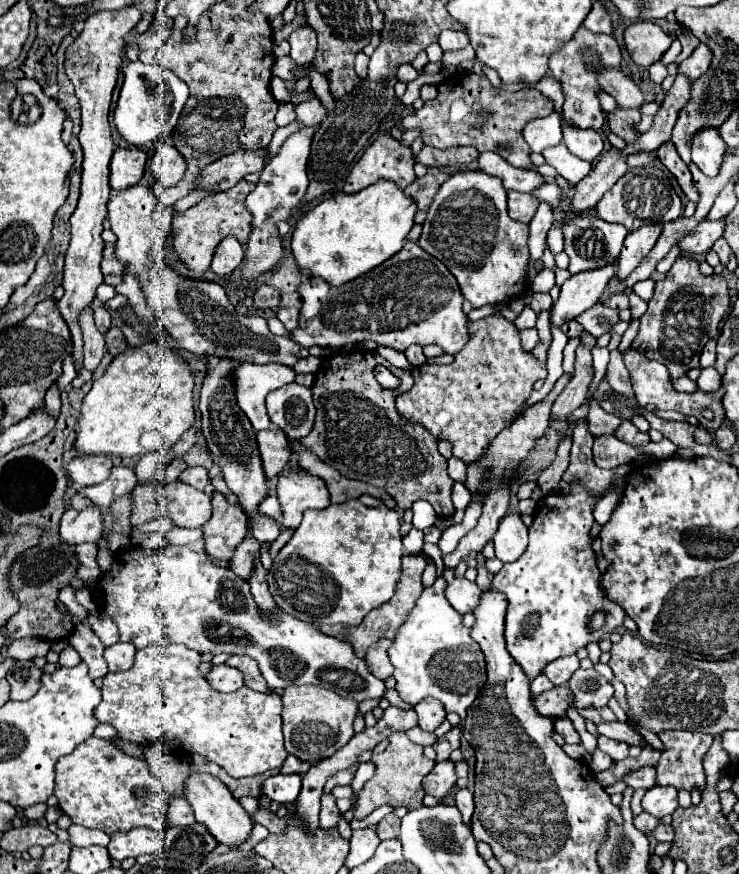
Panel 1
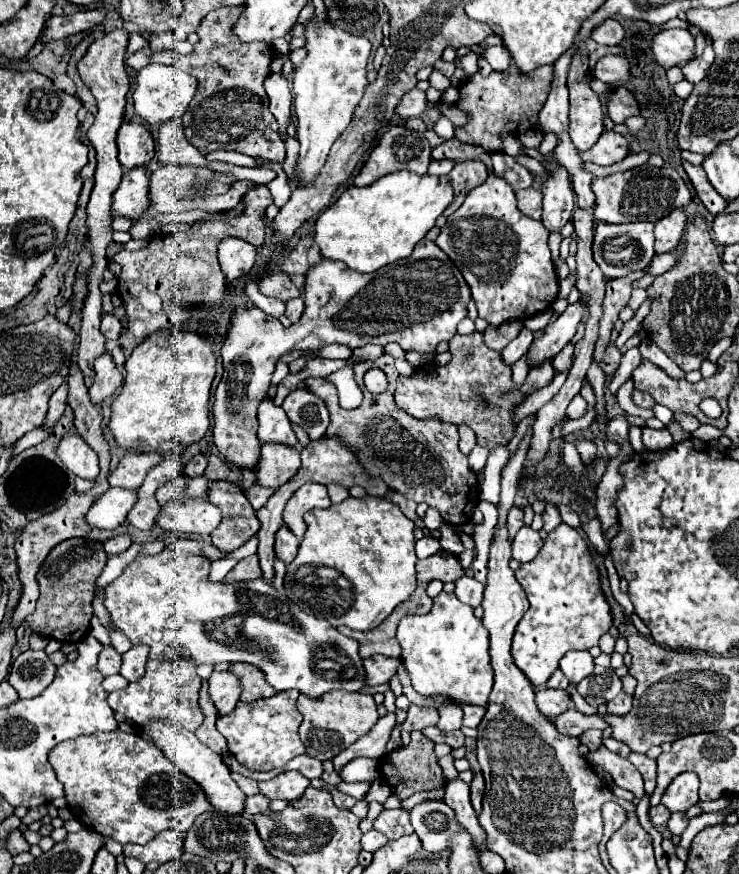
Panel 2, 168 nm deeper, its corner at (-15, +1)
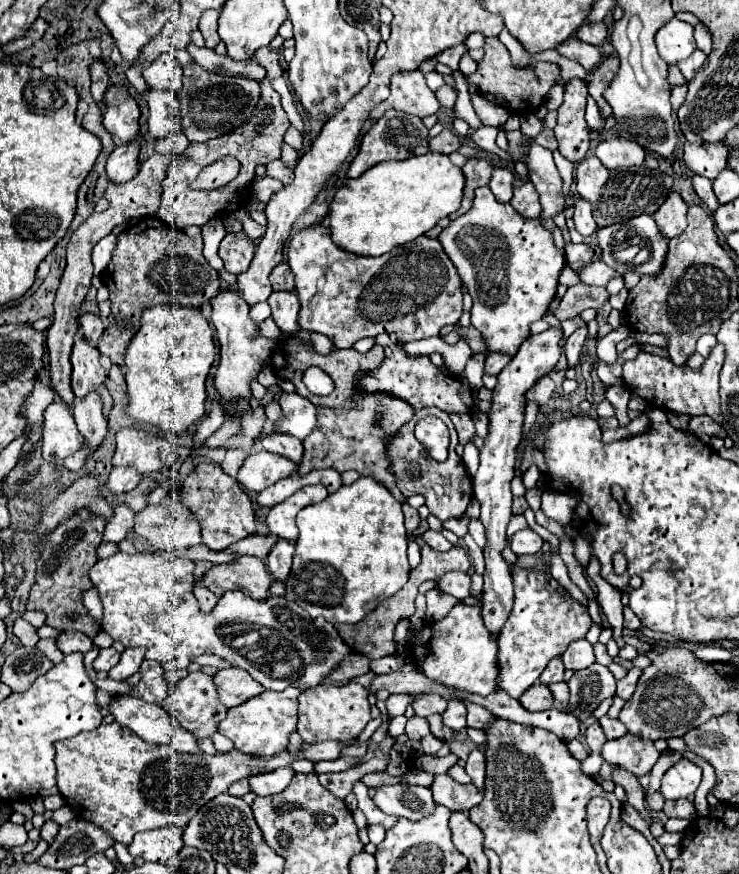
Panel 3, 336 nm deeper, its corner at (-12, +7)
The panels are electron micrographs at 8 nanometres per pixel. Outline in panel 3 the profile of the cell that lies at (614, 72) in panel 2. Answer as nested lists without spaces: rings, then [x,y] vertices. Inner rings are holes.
[[[569,39],[565,43],[561,43],[561,47],[557,47],[557,51],[577,63],[581,63],[587,71],[593,71],[597,65],[603,63],[603,53],[599,47],[577,41],[577,39]]]

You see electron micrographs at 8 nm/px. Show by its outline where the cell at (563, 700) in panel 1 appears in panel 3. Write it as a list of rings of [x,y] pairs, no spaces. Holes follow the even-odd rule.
[[[535,683],[519,697],[519,701],[527,711],[543,711],[553,707],[553,693],[547,685]]]

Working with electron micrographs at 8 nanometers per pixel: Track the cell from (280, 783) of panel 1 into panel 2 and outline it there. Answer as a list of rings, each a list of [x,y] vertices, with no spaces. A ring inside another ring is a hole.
[[[284,771],[270,781],[258,783],[260,793],[266,795],[268,799],[286,799],[286,801],[294,801],[296,797],[300,797],[308,785],[310,779],[306,779],[298,771]]]

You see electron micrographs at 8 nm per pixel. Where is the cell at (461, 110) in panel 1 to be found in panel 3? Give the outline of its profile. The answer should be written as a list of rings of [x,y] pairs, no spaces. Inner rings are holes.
[[[487,37],[485,57],[477,65],[477,71],[467,77],[467,81],[469,81],[469,85],[477,87],[485,99],[489,99],[501,107],[507,107],[511,113],[519,113],[521,107],[541,107],[545,101],[545,95],[553,87],[557,75],[559,75],[559,65],[555,65],[555,63],[537,61],[537,63],[529,63],[525,67],[515,67],[511,63],[509,49],[497,37]]]

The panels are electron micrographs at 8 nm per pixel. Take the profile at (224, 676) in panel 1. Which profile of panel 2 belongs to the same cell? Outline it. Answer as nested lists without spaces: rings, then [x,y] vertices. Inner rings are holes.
[[[214,671],[208,677],[208,695],[216,707],[216,715],[228,715],[234,711],[238,699],[240,699],[240,681],[236,679],[236,675],[228,673],[228,671]]]

